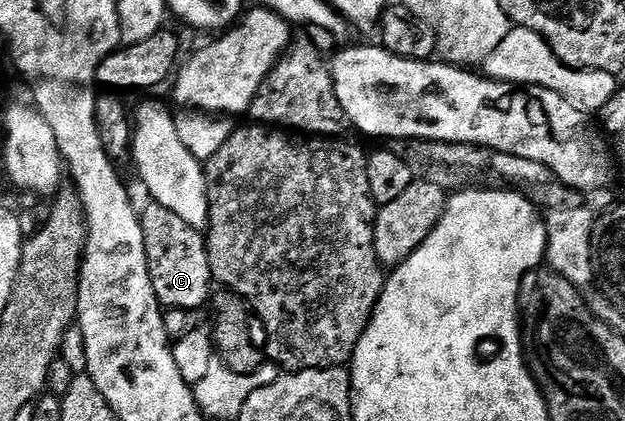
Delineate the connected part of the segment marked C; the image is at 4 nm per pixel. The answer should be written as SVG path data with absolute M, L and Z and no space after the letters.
M157 203L140 213L142 230L146 240L148 267L152 275L152 287L159 302L166 309L201 310L202 304L212 297L212 278L209 269L209 253L206 250L207 238L199 230L193 229L176 211Z

